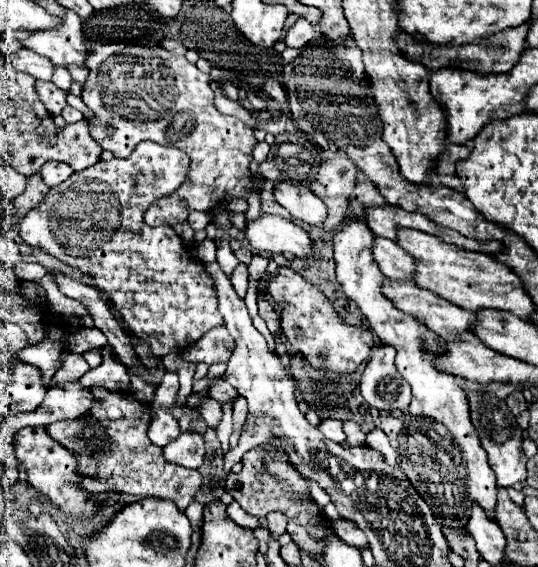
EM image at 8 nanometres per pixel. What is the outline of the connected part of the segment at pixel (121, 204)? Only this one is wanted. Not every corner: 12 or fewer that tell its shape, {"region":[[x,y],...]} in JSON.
{"region":[[138,144],[50,188],[20,236],[92,276],[154,358],[222,324],[212,276],[142,218],[186,182]]}

